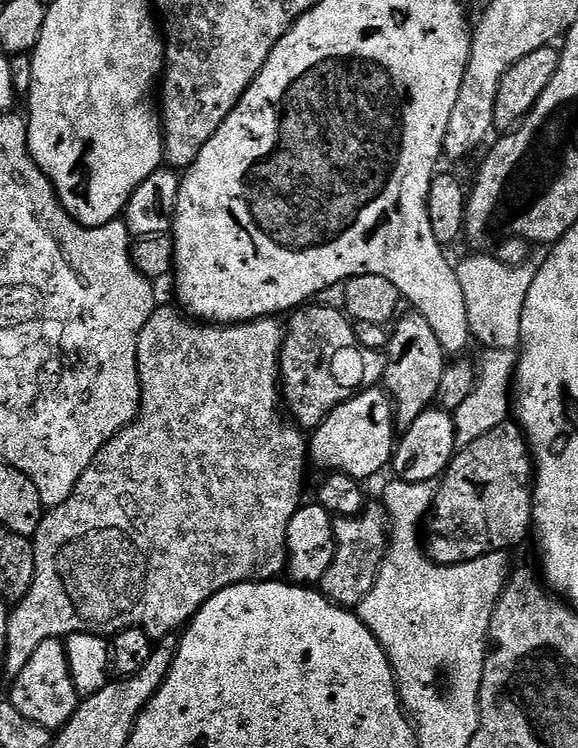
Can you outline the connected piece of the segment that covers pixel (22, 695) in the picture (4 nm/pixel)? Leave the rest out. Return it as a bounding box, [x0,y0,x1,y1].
[10,639,82,730]

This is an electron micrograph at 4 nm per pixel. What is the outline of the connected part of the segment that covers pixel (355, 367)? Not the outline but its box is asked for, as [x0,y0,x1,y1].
[279,302,385,430]

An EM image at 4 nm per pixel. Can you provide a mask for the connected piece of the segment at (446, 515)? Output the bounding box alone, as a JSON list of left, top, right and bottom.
[422,422,534,564]

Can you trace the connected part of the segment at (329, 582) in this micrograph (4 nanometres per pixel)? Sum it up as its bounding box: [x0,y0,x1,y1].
[318,503,390,610]

